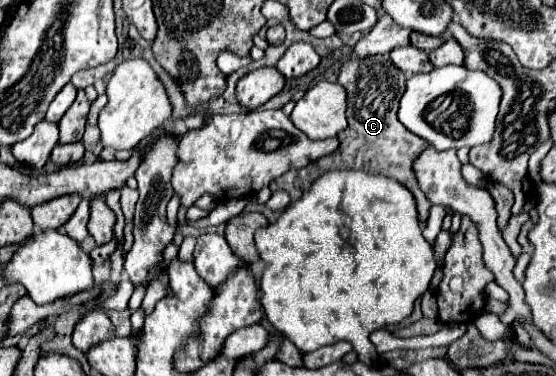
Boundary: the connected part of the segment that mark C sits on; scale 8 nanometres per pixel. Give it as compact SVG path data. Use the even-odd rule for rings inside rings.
M374 55L374 57L364 57L364 59L350 59L340 67L338 73L338 83L346 89L348 93L348 129L338 133L340 147L332 155L326 155L304 169L290 169L282 177L274 179L270 183L270 191L288 191L292 201L298 201L304 191L310 189L310 185L316 181L318 175L324 175L326 171L332 169L350 169L350 167L366 167L366 171L374 173L384 173L386 177L392 177L400 183L404 183L412 195L416 197L418 203L418 215L420 221L424 223L428 219L428 209L430 201L426 195L420 191L418 181L412 171L412 161L420 155L420 151L428 145L424 139L418 135L410 133L396 117L398 113L398 101L404 93L406 87L406 75L400 69L394 69L394 63L390 61L388 55Z

